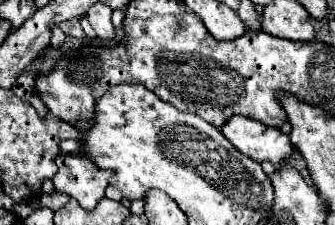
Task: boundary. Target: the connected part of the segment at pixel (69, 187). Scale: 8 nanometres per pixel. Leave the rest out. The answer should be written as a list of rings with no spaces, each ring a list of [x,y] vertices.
[[[59,155],[55,163],[59,167],[53,177],[55,191],[77,199],[83,209],[95,209],[99,199],[105,197],[113,171],[99,171],[81,155]]]

